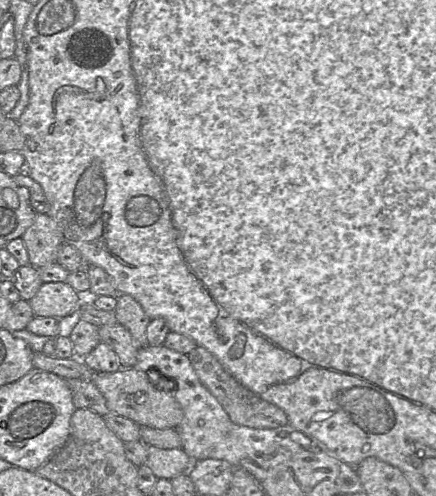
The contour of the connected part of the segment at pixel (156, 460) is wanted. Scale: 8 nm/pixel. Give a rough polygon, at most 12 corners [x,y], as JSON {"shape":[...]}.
{"shape":[[147,446],[158,479],[188,473],[193,460],[181,447]]}

